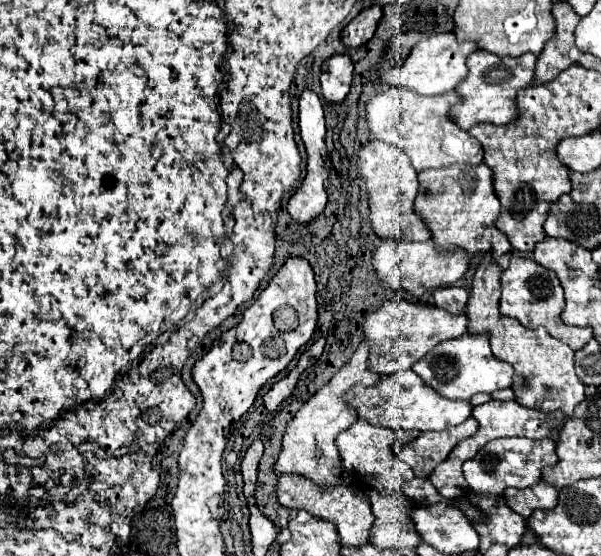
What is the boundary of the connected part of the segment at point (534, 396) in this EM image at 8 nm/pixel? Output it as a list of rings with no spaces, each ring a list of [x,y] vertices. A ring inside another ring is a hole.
[[[491,254],[483,258],[479,264],[475,278],[473,278],[473,288],[467,304],[467,318],[469,318],[469,334],[489,334],[491,338],[491,348],[497,360],[509,362],[515,370],[513,374],[513,392],[515,392],[515,402],[521,406],[551,414],[555,410],[561,410],[563,424],[571,420],[575,406],[585,400],[585,386],[579,382],[575,376],[575,366],[573,366],[573,350],[565,346],[563,342],[555,340],[553,336],[547,334],[547,330],[537,328],[529,330],[521,326],[519,322],[511,318],[503,318],[499,314],[499,296],[501,296],[501,268],[495,264]]]

